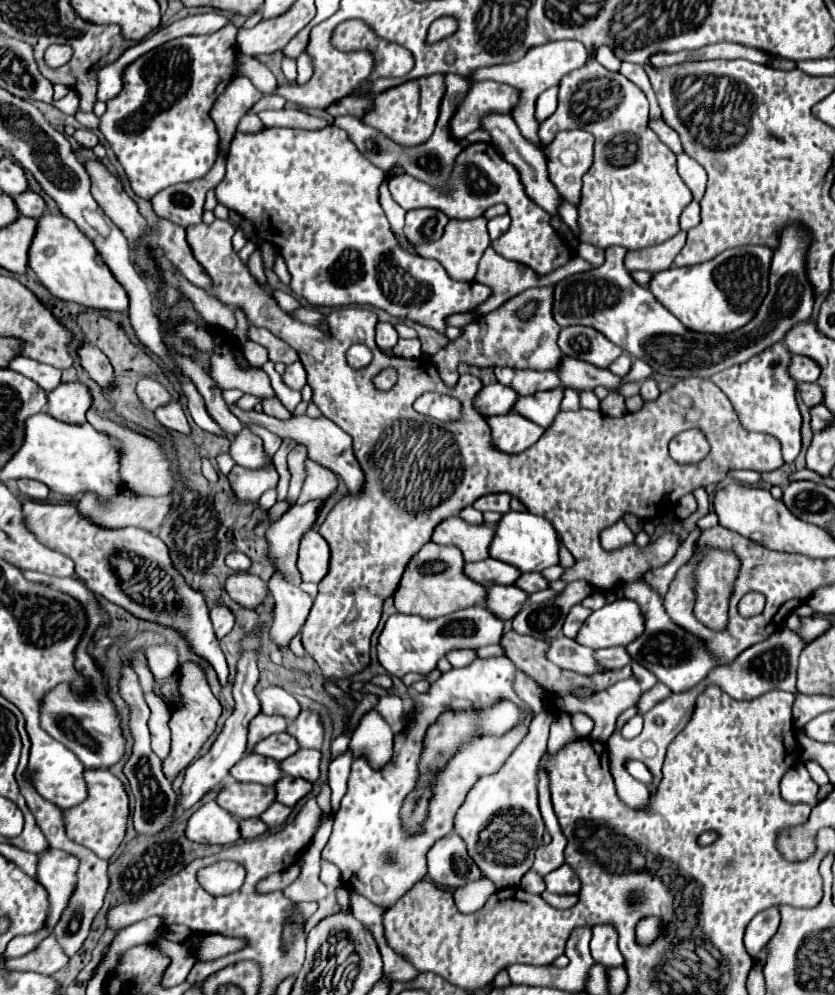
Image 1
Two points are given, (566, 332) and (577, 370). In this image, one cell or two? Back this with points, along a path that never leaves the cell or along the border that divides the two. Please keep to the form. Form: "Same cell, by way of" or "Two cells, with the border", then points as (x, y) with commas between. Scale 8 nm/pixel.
Two cells, with the border (564, 356), (572, 357), (574, 360), (586, 361), (586, 364), (591, 364), (601, 369), (609, 368)

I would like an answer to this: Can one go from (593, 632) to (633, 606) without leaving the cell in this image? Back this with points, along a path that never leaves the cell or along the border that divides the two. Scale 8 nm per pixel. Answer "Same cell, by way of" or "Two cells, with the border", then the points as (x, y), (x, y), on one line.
Same cell, by way of (610, 614)

